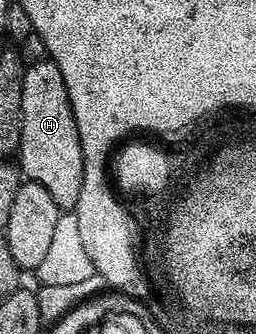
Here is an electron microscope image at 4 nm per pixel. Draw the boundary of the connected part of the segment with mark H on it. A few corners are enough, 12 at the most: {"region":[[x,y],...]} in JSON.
{"region":[[60,68],[24,72],[20,169],[59,211],[80,200],[84,156]]}

